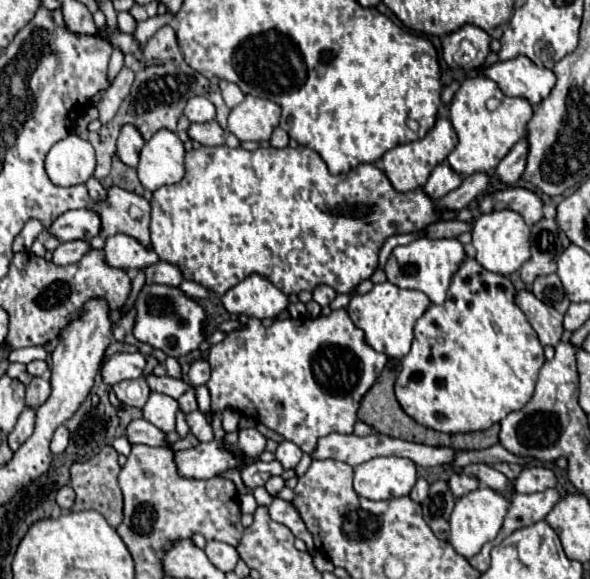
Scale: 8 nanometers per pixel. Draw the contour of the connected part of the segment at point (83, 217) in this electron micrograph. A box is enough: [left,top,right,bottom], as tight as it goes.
[51,208,101,242]

